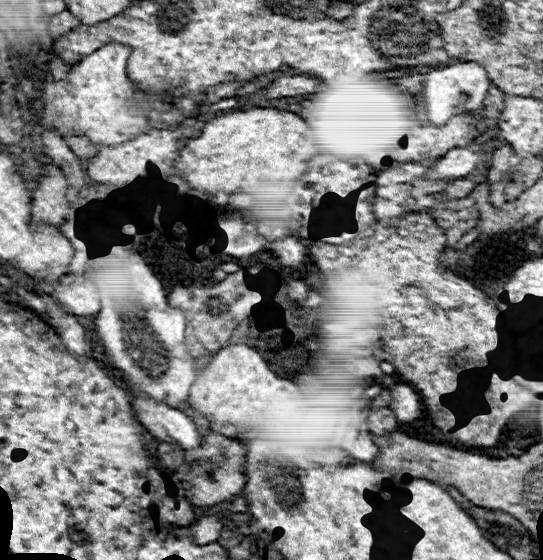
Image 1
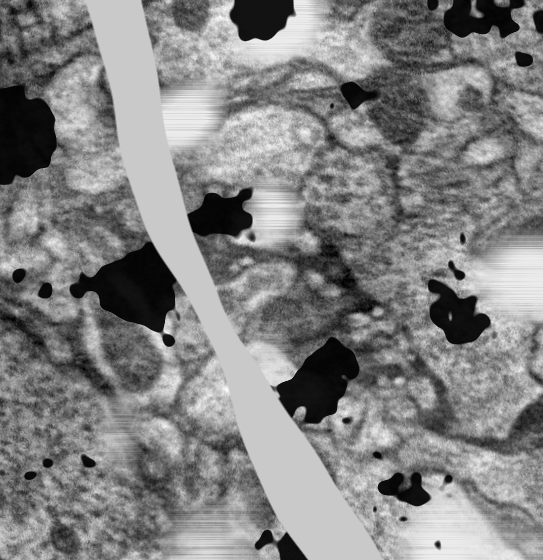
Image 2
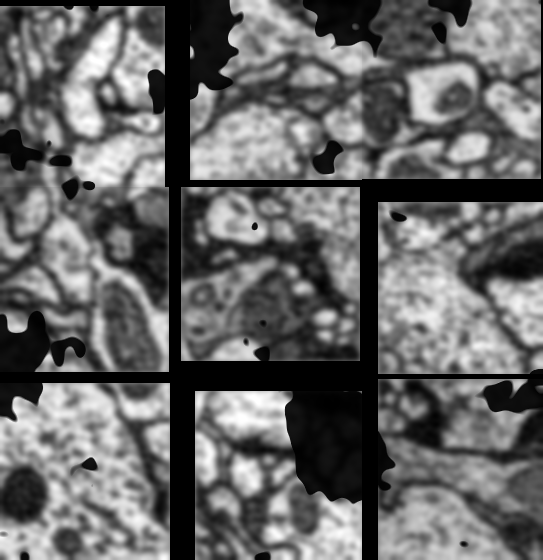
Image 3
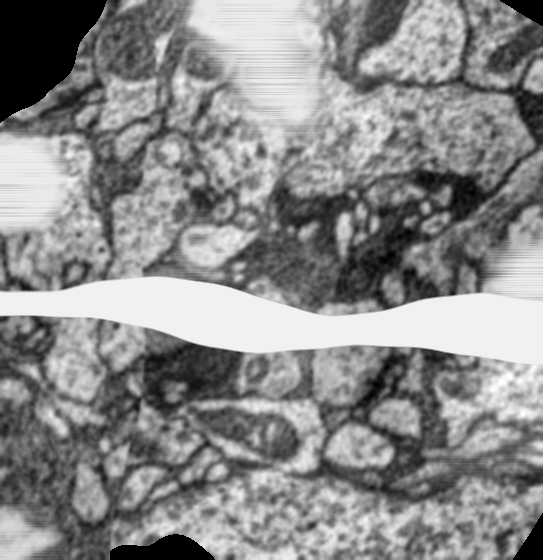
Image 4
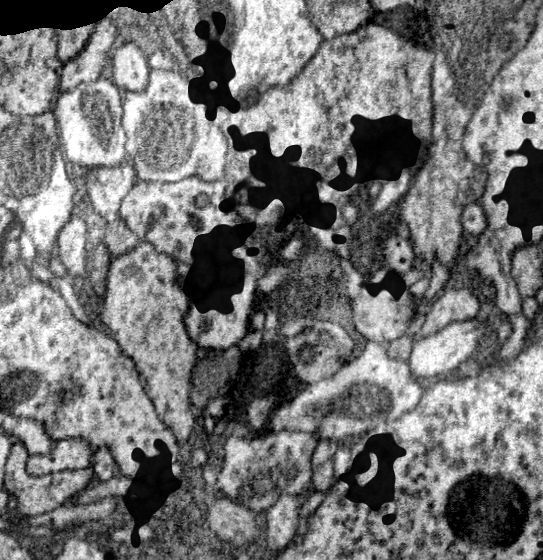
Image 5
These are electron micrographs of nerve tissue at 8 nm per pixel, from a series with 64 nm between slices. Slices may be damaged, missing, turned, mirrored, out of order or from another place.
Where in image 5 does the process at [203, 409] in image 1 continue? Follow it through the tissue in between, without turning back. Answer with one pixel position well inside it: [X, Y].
[385, 304]

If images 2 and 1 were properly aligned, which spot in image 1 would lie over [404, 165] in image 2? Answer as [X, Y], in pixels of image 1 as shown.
[386, 173]

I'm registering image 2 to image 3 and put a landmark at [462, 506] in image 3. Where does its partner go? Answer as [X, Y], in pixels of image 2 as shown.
[461, 495]

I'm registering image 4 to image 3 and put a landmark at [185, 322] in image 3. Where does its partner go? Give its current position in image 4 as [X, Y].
[269, 390]

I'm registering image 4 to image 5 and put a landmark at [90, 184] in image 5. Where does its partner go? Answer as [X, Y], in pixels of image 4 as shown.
[186, 60]

